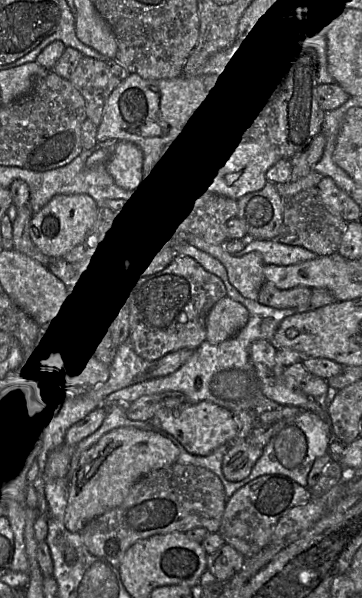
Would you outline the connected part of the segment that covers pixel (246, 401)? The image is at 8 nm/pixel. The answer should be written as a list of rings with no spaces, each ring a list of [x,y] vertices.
[[[184,247],[182,250],[169,251],[172,254],[172,259],[176,256],[188,256],[199,263],[207,272],[220,278],[226,288],[227,297],[242,304],[248,310],[248,322],[233,337],[221,343],[211,344],[207,340],[203,341],[191,358],[172,374],[156,379],[146,379],[115,391],[104,399],[104,404],[127,405],[142,396],[178,391],[187,397],[190,404],[208,401],[232,413],[250,410],[257,414],[268,404],[268,399],[261,390],[260,382],[250,361],[250,346],[256,340],[271,342],[280,322],[288,316],[297,314],[296,309],[276,309],[262,305],[255,300],[244,298],[229,282],[225,267],[217,259],[195,247]]]

